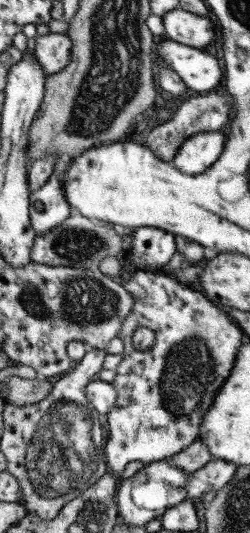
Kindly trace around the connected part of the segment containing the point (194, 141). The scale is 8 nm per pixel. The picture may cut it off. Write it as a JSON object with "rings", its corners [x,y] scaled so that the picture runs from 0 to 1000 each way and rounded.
{"rings":[[[876,244],[780,250],[716,272],[684,306],[724,325],[784,330],[868,300],[892,283],[892,270],[900,259]]]}

